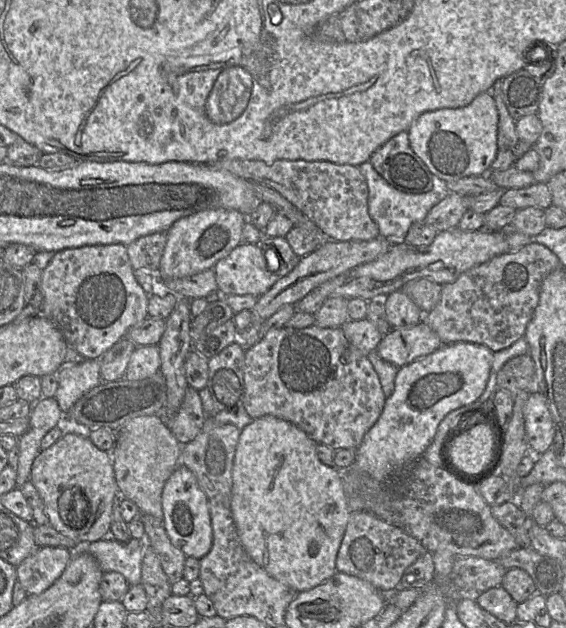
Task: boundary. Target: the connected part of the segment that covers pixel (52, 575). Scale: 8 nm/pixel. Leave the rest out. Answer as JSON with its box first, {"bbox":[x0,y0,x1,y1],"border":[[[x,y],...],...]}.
{"bbox":[17,547,71,595],"border":[[[42,547],[18,566],[17,580],[28,595],[48,589],[63,573],[71,559],[71,551],[63,547]]]}

